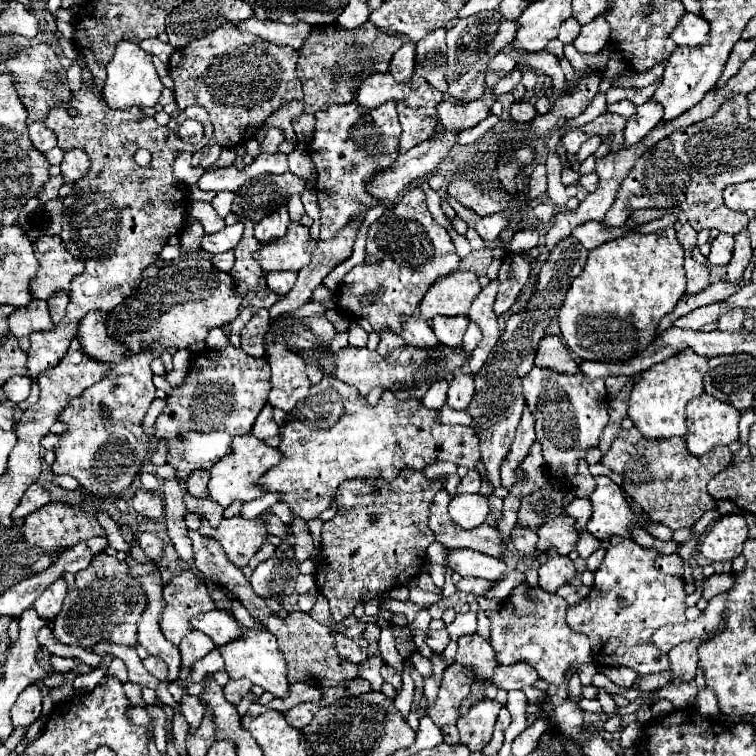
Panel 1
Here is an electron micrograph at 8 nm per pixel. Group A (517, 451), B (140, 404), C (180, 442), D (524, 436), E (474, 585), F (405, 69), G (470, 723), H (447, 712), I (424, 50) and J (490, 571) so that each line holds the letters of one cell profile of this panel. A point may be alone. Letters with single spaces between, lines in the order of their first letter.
A D
B
C
E
F
G
H
I
J

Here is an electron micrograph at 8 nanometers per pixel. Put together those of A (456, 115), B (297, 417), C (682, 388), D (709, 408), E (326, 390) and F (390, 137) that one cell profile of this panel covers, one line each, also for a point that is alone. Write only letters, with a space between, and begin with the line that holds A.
A
B E
C
D
F

